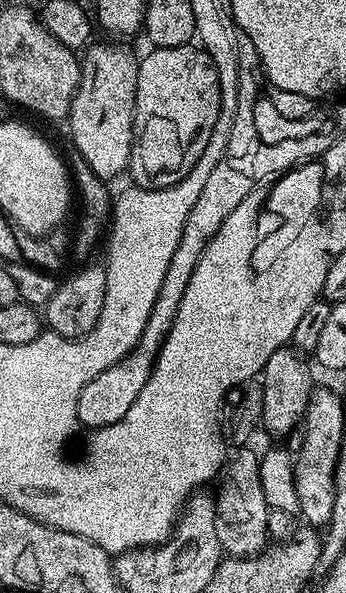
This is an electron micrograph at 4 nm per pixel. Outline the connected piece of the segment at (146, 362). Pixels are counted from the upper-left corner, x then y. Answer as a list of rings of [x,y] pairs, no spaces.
[[[228,166],[210,170],[210,178],[206,178],[206,186],[202,186],[202,194],[190,206],[190,214],[186,214],[186,226],[182,226],[182,238],[178,238],[178,246],[174,250],[174,258],[170,258],[170,266],[166,266],[166,274],[162,278],[162,286],[158,290],[158,298],[154,298],[154,306],[146,318],[146,326],[138,338],[138,342],[121,360],[114,362],[102,374],[98,374],[82,390],[76,399],[76,416],[85,429],[95,430],[126,418],[126,410],[134,406],[134,398],[142,394],[142,386],[152,373],[162,346],[174,326],[174,318],[178,318],[178,306],[182,302],[182,294],[186,294],[186,286],[190,286],[190,278],[198,266],[198,262],[206,254],[210,242],[217,239],[223,226],[230,220],[238,206],[249,199],[253,193],[248,182],[230,182]]]

